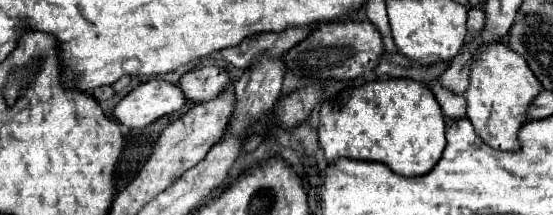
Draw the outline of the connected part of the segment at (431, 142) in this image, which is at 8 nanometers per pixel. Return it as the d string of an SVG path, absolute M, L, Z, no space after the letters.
M386 79L352 87L342 105L320 107L318 139L328 163L348 157L376 161L402 177L426 175L440 159L444 139L444 117L434 93L414 79Z

